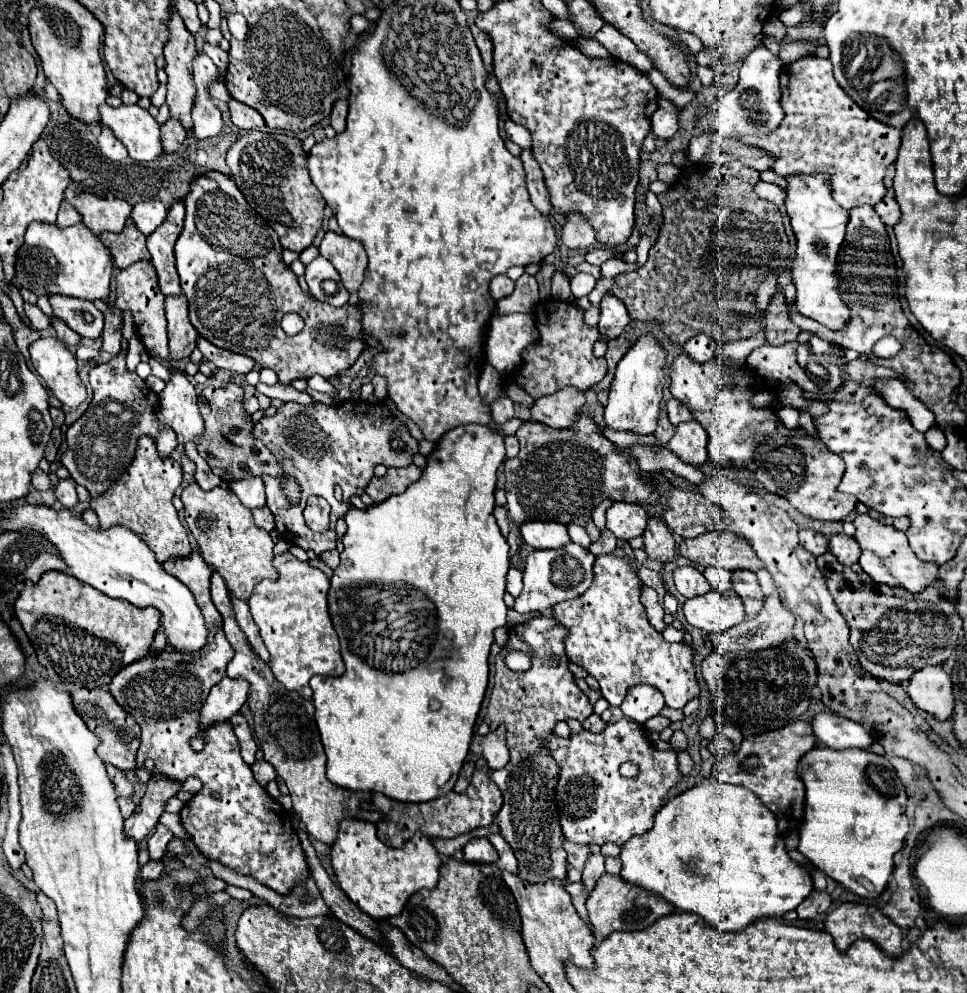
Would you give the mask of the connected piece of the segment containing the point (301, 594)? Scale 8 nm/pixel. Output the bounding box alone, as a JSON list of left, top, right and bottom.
[248,552,344,700]

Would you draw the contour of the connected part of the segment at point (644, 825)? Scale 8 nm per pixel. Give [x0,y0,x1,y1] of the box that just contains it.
[544,718,684,846]

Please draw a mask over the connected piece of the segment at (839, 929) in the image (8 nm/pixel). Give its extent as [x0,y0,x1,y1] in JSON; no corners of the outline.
[824,902,904,954]

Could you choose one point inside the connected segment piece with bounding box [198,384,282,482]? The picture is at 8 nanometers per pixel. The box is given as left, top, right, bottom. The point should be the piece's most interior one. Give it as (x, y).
(233, 454)

